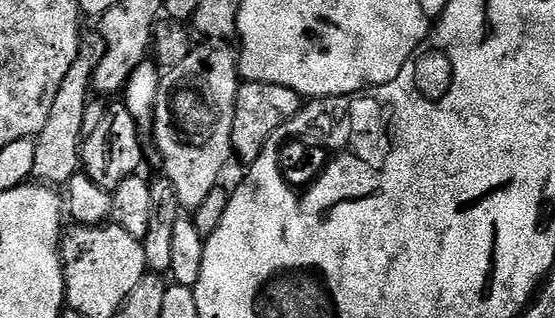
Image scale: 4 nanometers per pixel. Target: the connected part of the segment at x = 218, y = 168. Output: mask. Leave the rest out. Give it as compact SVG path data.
M204 45L208 47L193 46L189 55L178 65L174 65L173 68L165 70L160 80L160 88L157 91L157 99L155 104L155 115L152 118L151 130L156 131L156 147L160 150L160 159L164 162L163 174L174 185L174 193L178 193L178 201L181 208L185 212L192 213L198 205L202 205L202 201L205 200L210 193L210 189L221 186L222 180L220 179L224 175L224 166L228 162L233 162L234 152L232 149L232 134L234 133L234 105L236 104L236 94L240 88L242 76L238 70L238 55L235 50L232 51L228 48L228 45Z

